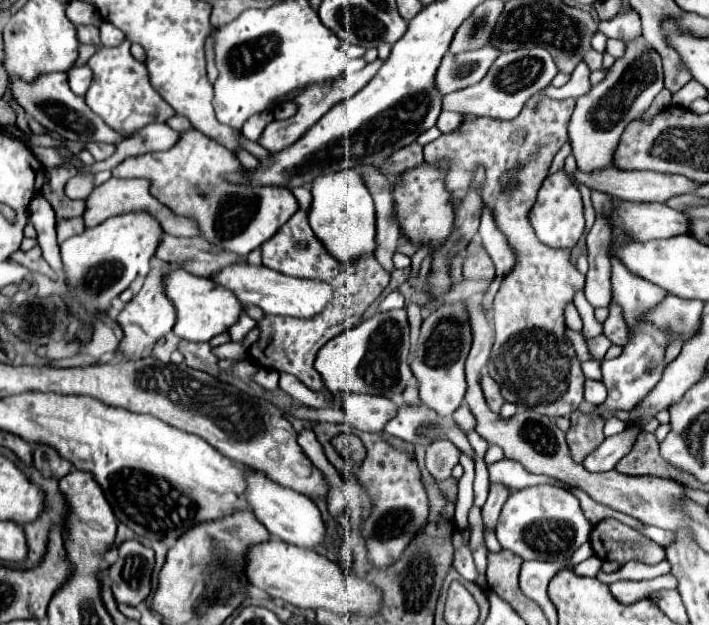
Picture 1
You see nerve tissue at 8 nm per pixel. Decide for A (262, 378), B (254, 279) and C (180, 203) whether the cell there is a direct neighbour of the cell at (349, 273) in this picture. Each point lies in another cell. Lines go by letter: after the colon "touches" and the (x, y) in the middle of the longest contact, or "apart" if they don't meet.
A: touches (270, 368)
B: touches (302, 278)
C: touches (278, 229)

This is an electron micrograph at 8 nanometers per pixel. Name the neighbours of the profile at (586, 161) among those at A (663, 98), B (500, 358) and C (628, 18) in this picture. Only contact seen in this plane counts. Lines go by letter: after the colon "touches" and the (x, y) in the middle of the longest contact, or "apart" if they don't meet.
A: touches (651, 104)
B: touches (570, 119)
C: touches (634, 39)

